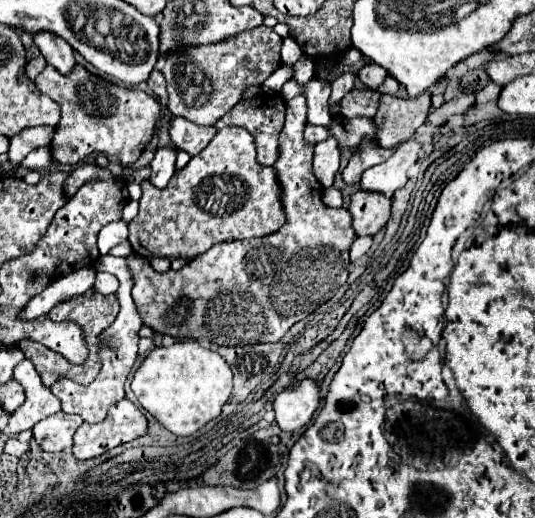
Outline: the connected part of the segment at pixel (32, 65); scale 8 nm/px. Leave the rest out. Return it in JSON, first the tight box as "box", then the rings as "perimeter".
{"box":[26,55,46,81],"perimeter":[[[40,55],[40,57],[32,59],[32,61],[26,65],[26,75],[34,81],[34,79],[44,71],[44,67],[46,67],[46,59]]]}

